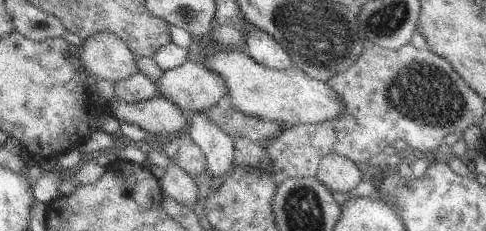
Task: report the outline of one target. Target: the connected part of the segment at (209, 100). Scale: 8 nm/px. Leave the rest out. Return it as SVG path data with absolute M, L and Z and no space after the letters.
M186 60L182 65L164 71L155 83L160 97L172 101L190 117L210 109L228 93L226 81L200 61Z

